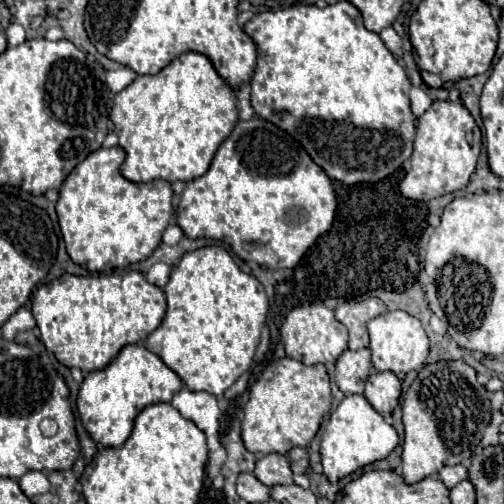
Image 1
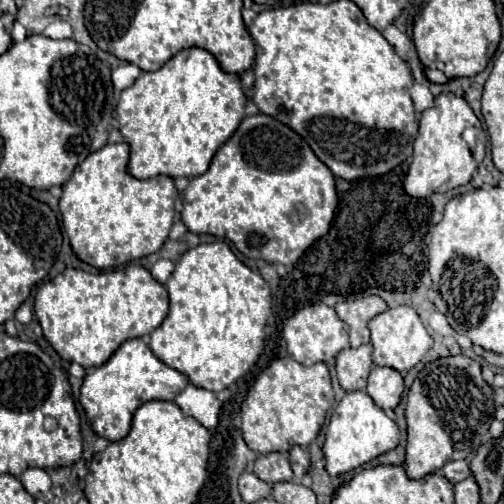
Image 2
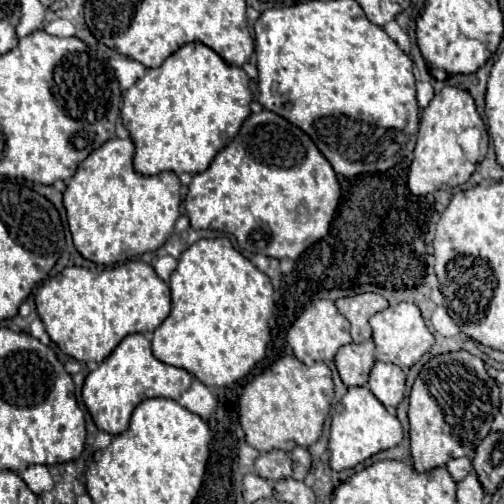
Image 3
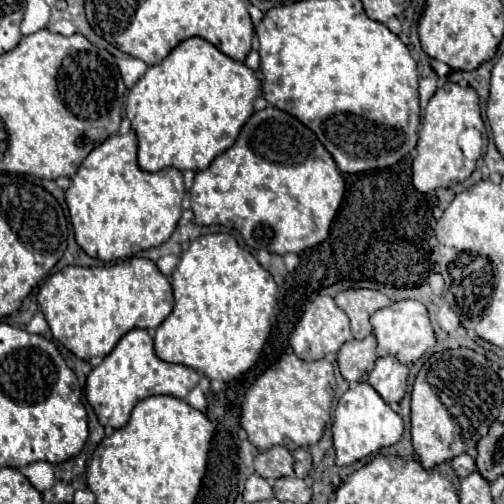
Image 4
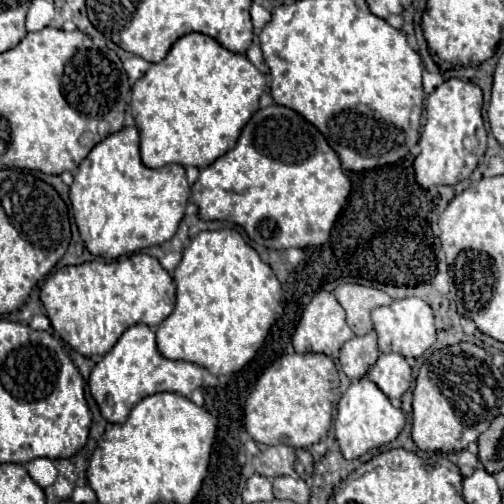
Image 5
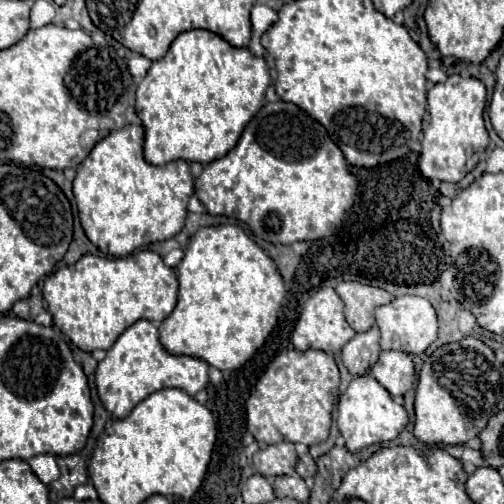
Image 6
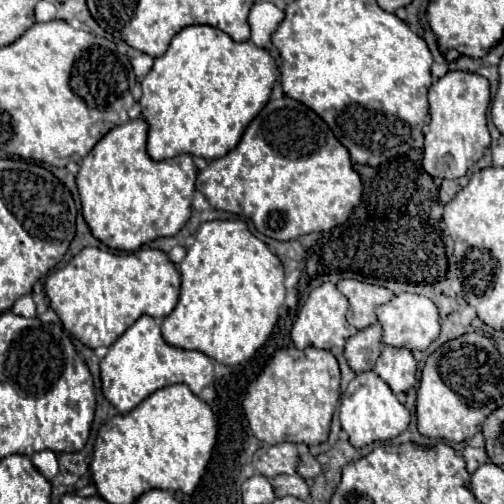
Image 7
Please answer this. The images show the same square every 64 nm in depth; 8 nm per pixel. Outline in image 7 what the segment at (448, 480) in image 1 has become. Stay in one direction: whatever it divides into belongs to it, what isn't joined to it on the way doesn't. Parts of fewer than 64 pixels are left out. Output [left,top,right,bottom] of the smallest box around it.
[462,446,488,474]

